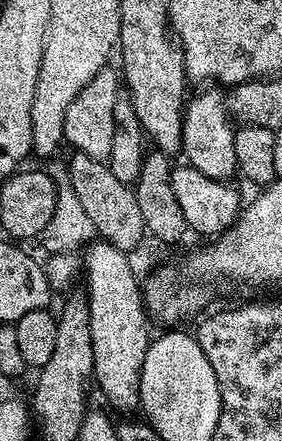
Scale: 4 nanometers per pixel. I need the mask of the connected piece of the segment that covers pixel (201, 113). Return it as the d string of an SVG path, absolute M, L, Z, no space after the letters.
M207 86L204 88L207 88L204 92L199 92L196 96L194 93L194 95L186 101L183 109L182 155L184 157L187 156L186 163L190 165L190 167L201 170L201 174L205 174L205 178L230 181L232 179L231 175L234 177L239 171L239 167L237 166L237 150L233 150L235 128L233 127L231 117L227 114L227 102L224 93L215 86Z

